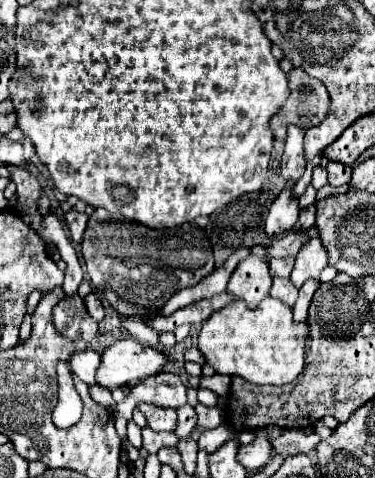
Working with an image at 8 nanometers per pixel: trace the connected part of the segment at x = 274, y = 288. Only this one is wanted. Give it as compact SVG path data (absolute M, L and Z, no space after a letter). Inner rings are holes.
M275 277L273 285L271 285L271 297L283 301L285 305L293 307L297 301L297 289L293 289L293 283L289 279L283 277Z

